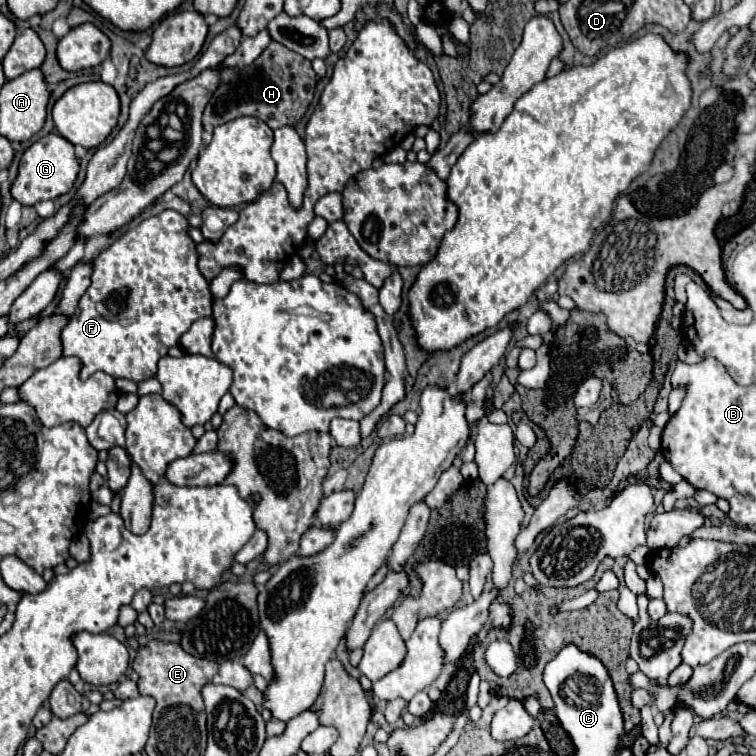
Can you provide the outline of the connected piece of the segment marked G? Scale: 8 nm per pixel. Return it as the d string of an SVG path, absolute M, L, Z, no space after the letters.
M51 132L41 140L33 142L25 150L19 162L19 174L11 186L11 194L23 206L33 206L41 200L53 200L73 188L77 172L79 172L79 160L75 156L75 146L69 140L65 140L59 132Z

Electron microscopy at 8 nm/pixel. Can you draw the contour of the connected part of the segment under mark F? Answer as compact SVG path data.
M165 210L125 232L93 260L91 286L81 296L81 308L69 318L61 336L63 356L75 356L81 360L81 380L87 380L99 370L113 378L127 378L137 384L149 380L157 372L157 360L167 356L171 346L179 344L179 338L191 328L191 324L199 318L211 316L213 296L207 280L197 268L195 242L187 236L187 226L189 222L185 216L175 210Z

